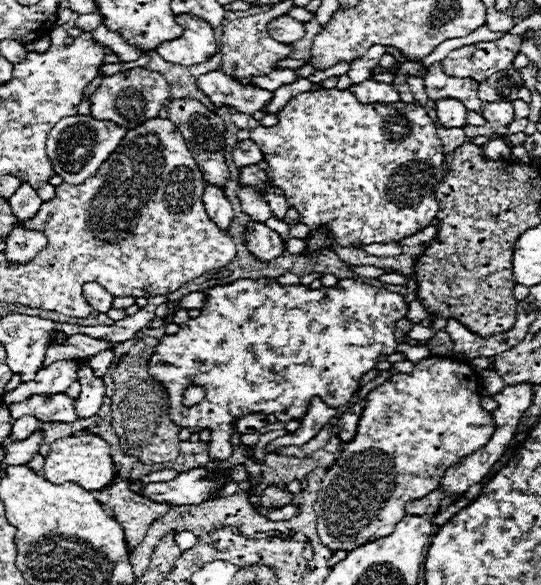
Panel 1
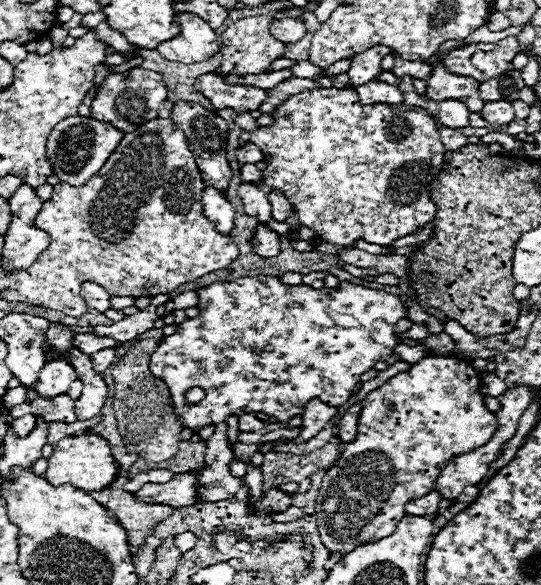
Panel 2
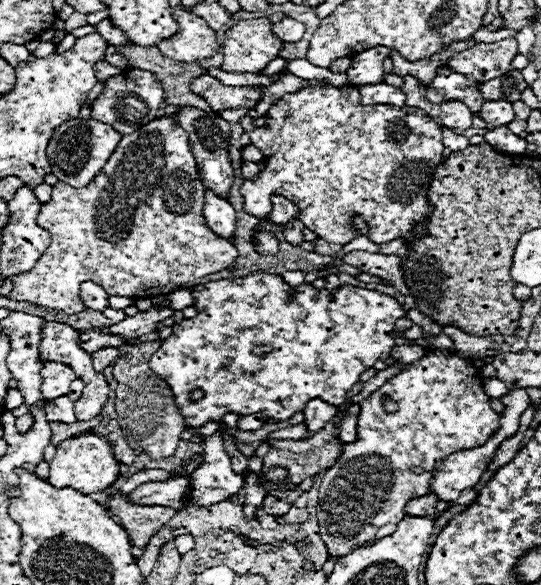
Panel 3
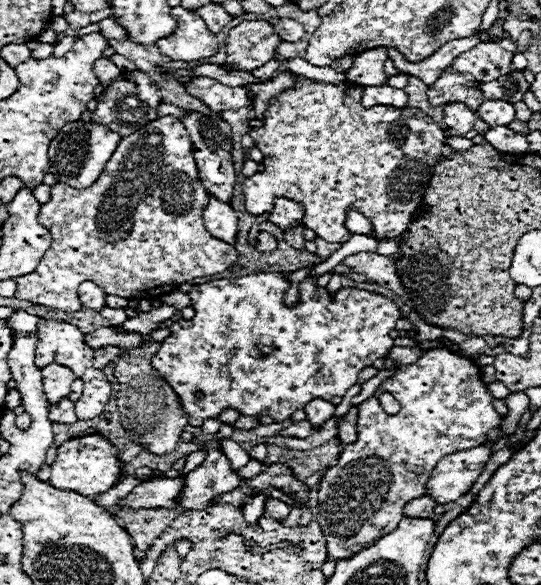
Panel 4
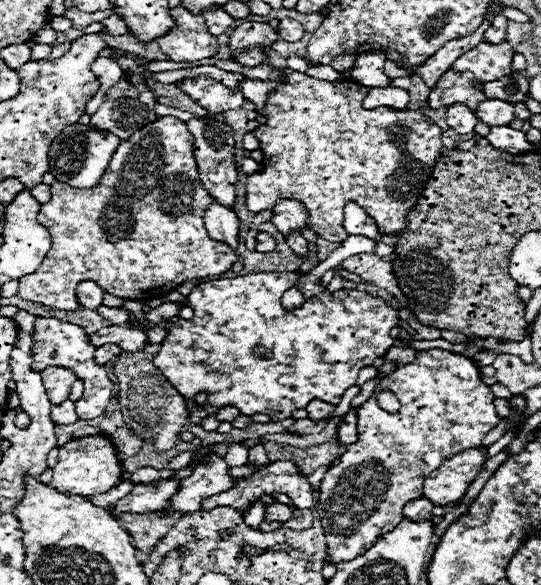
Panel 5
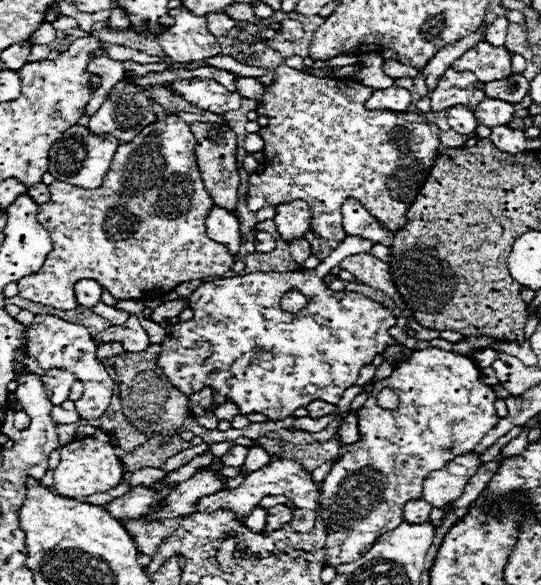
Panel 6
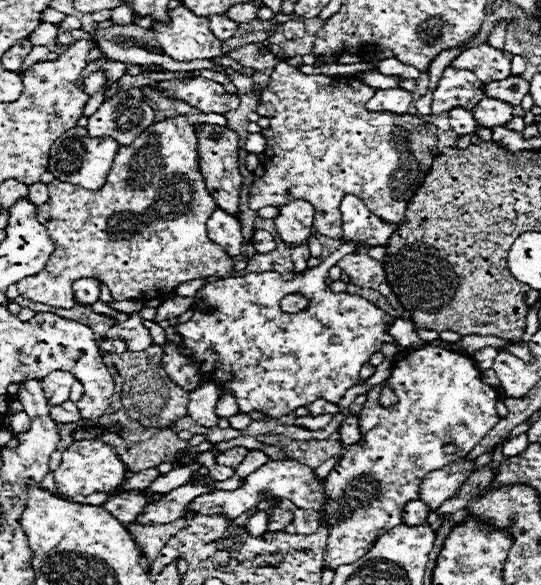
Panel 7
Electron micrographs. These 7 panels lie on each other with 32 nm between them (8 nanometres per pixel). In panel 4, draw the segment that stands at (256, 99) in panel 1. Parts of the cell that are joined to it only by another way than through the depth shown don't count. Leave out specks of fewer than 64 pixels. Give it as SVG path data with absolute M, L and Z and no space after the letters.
M198 76L188 82L188 92L196 98L200 98L204 104L210 106L212 112L222 112L222 110L238 110L244 106L252 106L252 98L248 96L244 86L224 86L214 78L208 76Z

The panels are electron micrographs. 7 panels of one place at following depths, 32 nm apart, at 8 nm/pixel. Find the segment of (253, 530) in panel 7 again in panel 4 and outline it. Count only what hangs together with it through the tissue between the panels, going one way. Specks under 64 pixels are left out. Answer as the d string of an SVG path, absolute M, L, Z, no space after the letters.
M256 492L256 494L250 494L246 498L246 506L244 506L244 518L254 524L260 520L262 512L264 512L264 492Z

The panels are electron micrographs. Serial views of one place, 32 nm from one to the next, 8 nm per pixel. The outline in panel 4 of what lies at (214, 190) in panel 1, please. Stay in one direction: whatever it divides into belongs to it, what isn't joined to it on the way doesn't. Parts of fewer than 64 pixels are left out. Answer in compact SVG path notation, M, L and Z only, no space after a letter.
M208 194L208 204L204 208L204 220L206 220L206 226L212 236L224 238L226 242L236 244L238 218L236 218L236 212L230 204Z

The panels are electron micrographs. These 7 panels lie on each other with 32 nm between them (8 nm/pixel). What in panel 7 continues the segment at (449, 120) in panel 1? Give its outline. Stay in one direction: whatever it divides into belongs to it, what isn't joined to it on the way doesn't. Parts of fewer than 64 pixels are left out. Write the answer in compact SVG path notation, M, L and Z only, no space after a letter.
M462 106L452 108L452 110L448 112L448 120L450 120L452 130L454 130L456 134L462 134L462 136L464 136L464 134L472 134L472 132L476 130L476 126L478 126L478 122L474 120L472 112L466 110L466 108L462 108Z

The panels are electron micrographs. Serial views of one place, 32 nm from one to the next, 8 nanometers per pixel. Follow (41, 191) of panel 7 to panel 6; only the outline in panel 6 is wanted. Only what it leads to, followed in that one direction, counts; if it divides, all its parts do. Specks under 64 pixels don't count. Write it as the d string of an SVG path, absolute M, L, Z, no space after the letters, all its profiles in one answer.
M40 182L40 186L30 186L30 188L28 188L28 194L32 194L32 200L34 200L36 204L46 204L46 202L50 200L50 190L48 190L48 186L42 184L42 182Z

